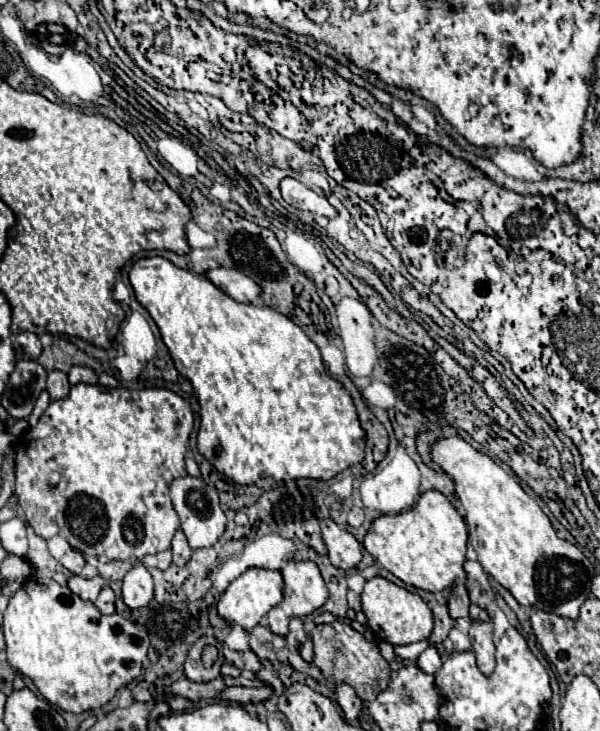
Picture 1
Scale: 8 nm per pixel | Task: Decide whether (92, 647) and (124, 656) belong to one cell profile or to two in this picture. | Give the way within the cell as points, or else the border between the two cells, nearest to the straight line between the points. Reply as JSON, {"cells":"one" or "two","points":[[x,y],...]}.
{"cells":"one","points":[[109,650]]}

